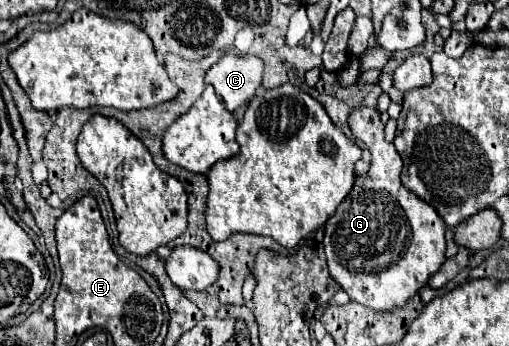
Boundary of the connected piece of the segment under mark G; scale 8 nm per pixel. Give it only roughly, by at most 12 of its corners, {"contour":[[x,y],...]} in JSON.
{"contour":[[379,109],[347,123],[367,175],[325,223],[327,265],[373,311],[445,263],[445,221],[401,185]]}

